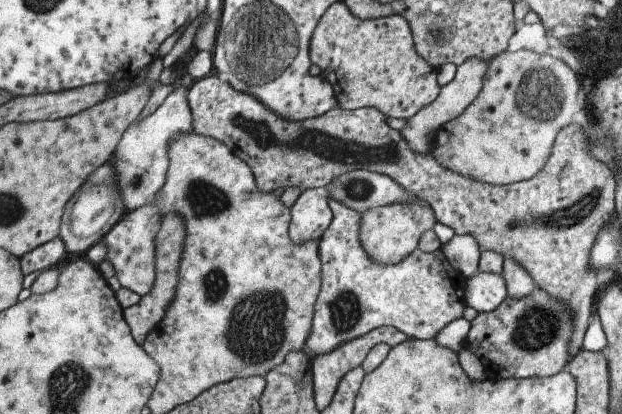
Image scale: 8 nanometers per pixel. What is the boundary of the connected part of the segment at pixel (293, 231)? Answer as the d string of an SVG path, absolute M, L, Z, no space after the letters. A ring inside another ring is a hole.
M325 188L302 191L290 212L288 234L294 244L319 241L333 217Z

